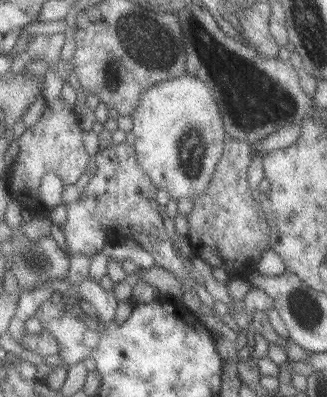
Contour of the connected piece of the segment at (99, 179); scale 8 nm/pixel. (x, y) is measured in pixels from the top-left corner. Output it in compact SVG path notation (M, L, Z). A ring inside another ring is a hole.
M122 142L99 148L94 153L94 173L79 192L79 198L66 204L66 222L62 225L62 233L68 257L79 254L91 257L102 251L105 245L118 245L122 239L130 239L138 243L154 261L154 265L170 272L180 284L182 293L186 291L196 294L202 306L213 307L214 300L202 285L192 279L188 269L182 263L171 239L166 235L163 220L159 216L155 193L157 187L138 165L132 144ZM116 149L124 153L124 169L116 156Z

